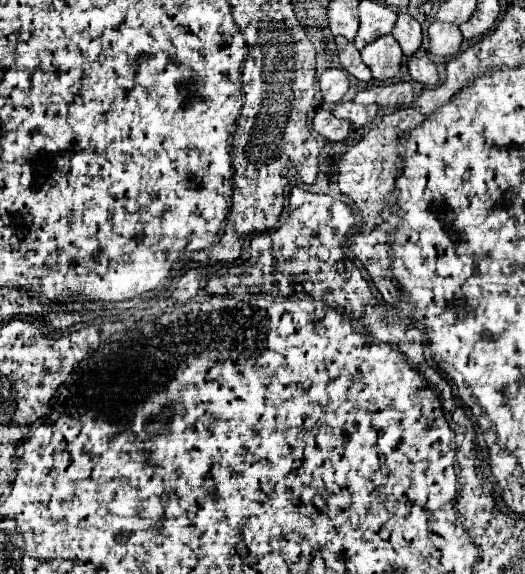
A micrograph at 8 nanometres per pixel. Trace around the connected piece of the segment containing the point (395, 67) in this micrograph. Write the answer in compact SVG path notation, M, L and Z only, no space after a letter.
M389 34L367 44L367 48L361 50L361 58L371 68L375 80L391 80L401 70L403 50L399 42Z

